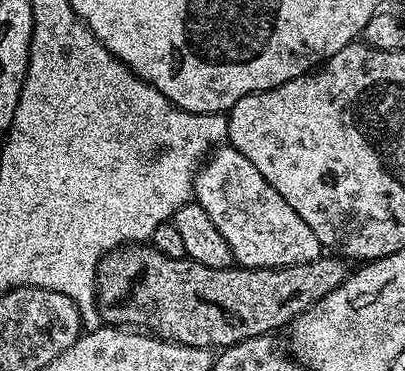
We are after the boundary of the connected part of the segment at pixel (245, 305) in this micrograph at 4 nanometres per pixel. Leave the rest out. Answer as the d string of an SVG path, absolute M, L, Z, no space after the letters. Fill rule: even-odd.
M125 244L119 250L112 250L100 260L100 267L96 270L96 305L100 308L100 317L107 325L121 328L139 328L141 331L156 335L157 338L167 338L170 342L181 342L187 346L207 346L209 348L223 348L233 346L242 340L250 340L254 336L272 334L276 330L283 331L298 315L306 312L322 296L330 296L334 288L338 288L348 279L350 273L345 259L339 256L321 256L310 260L306 264L297 266L277 266L275 270L253 270L251 268L206 268L206 264L198 264L190 257L172 259L155 249L151 244Z

